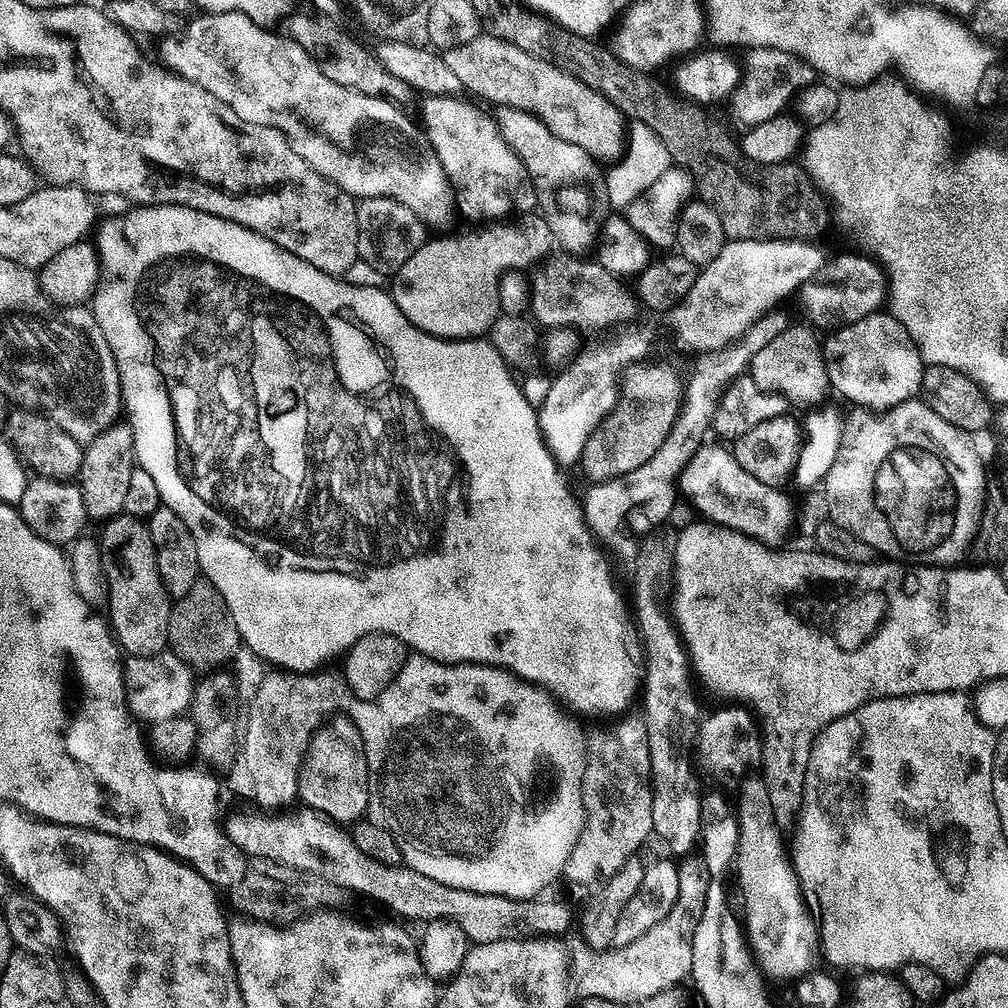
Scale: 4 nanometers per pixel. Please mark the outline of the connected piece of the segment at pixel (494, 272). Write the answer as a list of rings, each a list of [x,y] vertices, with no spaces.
[[[528,214],[517,224],[512,222],[492,222],[480,226],[477,232],[469,236],[454,236],[442,240],[428,238],[420,250],[396,273],[390,295],[393,302],[406,314],[406,318],[414,326],[421,328],[431,336],[441,336],[444,340],[472,341],[484,338],[491,333],[502,311],[499,302],[499,284],[505,272],[516,269],[528,270],[531,264],[539,265],[549,259],[554,248],[552,231],[545,222],[543,215]]]

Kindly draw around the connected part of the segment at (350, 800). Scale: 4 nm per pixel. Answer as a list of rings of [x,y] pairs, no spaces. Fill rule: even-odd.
[[[347,718],[335,720],[333,719],[327,726],[321,727],[320,731],[312,737],[312,743],[308,745],[308,755],[305,756],[300,770],[298,796],[307,807],[322,813],[329,820],[355,822],[368,811],[368,763],[364,753],[364,743],[356,723]]]

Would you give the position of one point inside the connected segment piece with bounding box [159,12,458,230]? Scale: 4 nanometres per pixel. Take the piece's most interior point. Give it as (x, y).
(370, 148)

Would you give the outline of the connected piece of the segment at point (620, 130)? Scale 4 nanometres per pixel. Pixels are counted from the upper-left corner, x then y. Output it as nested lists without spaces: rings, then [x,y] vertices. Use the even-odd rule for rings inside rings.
[[[487,34],[478,35],[458,48],[445,48],[442,55],[446,66],[450,66],[450,74],[458,78],[460,87],[465,93],[473,92],[468,94],[473,97],[481,96],[476,98],[481,101],[489,100],[493,106],[517,108],[538,117],[551,132],[558,134],[558,138],[574,142],[574,146],[582,146],[582,150],[586,150],[586,154],[590,154],[598,162],[605,162],[604,160],[616,162],[625,155],[626,117],[597,88],[586,86],[586,82],[574,78],[569,72],[562,71],[558,66],[534,54],[526,54],[526,50],[518,50],[518,46],[502,38]]]

